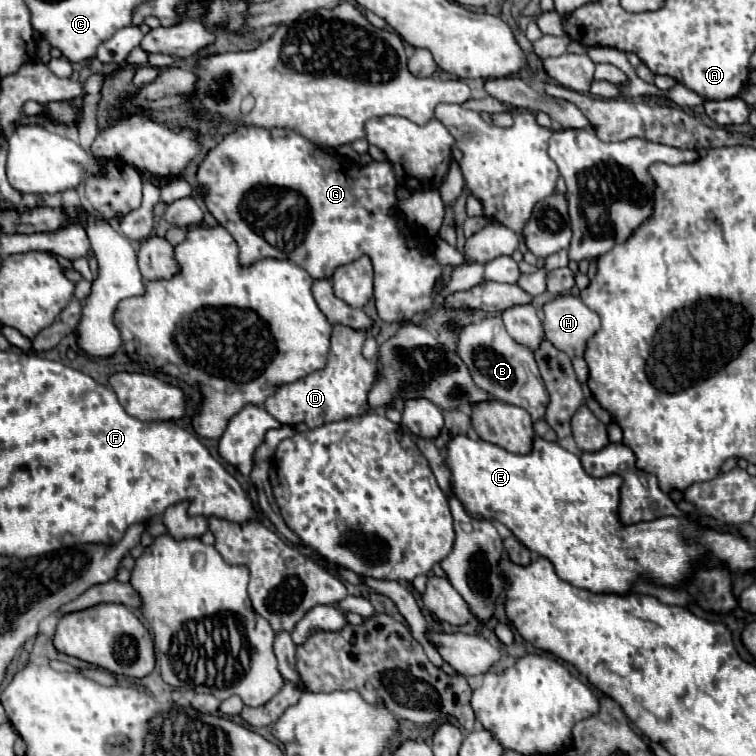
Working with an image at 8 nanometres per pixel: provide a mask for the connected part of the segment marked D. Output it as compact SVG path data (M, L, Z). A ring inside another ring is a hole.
M335 326L331 336L331 352L329 362L323 370L317 370L305 378L299 378L291 384L283 384L265 400L265 410L281 424L295 426L305 422L309 428L317 428L329 422L353 418L367 414L367 392L375 382L377 364L365 360L361 354L361 346L367 334L361 330L351 330L347 326ZM289 420L289 422L285 422Z

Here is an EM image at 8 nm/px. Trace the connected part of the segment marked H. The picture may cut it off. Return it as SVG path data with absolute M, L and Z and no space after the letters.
M557 296L543 306L545 334L555 348L571 358L583 356L587 340L599 330L599 316L577 296Z

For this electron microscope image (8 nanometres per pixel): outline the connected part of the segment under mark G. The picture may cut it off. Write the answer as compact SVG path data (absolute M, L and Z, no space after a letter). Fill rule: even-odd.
M241 126L233 134L225 136L225 140L207 154L199 166L197 180L205 188L205 206L239 244L239 264L251 266L255 260L263 258L291 260L305 268L313 280L329 280L335 268L367 254L375 268L375 304L381 320L403 322L413 314L431 308L431 294L441 278L441 266L435 262L433 254L423 250L429 248L429 240L423 242L419 232L411 232L407 238L401 238L397 232L401 226L395 212L397 182L389 162L353 166L345 164L345 160L339 156L329 156L325 150L317 148L293 130ZM281 190L299 194L301 204L281 204Z

